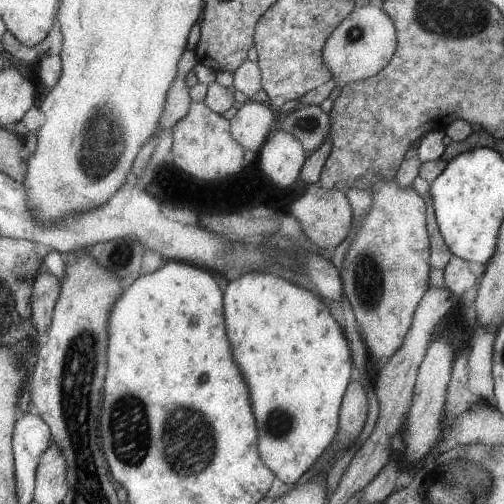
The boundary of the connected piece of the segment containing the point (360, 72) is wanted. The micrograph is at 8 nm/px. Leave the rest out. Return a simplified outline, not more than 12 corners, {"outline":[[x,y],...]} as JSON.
{"outline":[[376,6],[330,36],[326,66],[342,88],[389,64],[397,32]]}

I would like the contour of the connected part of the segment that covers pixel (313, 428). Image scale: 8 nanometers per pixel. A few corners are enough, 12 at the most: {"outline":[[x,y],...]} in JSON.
{"outline":[[262,271],[224,290],[261,458],[289,486],[338,432],[342,328]]}

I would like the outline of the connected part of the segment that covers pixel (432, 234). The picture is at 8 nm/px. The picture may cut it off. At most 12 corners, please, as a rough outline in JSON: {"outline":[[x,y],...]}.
{"outline":[[429,208],[428,285],[447,288],[445,269],[453,258]]}

